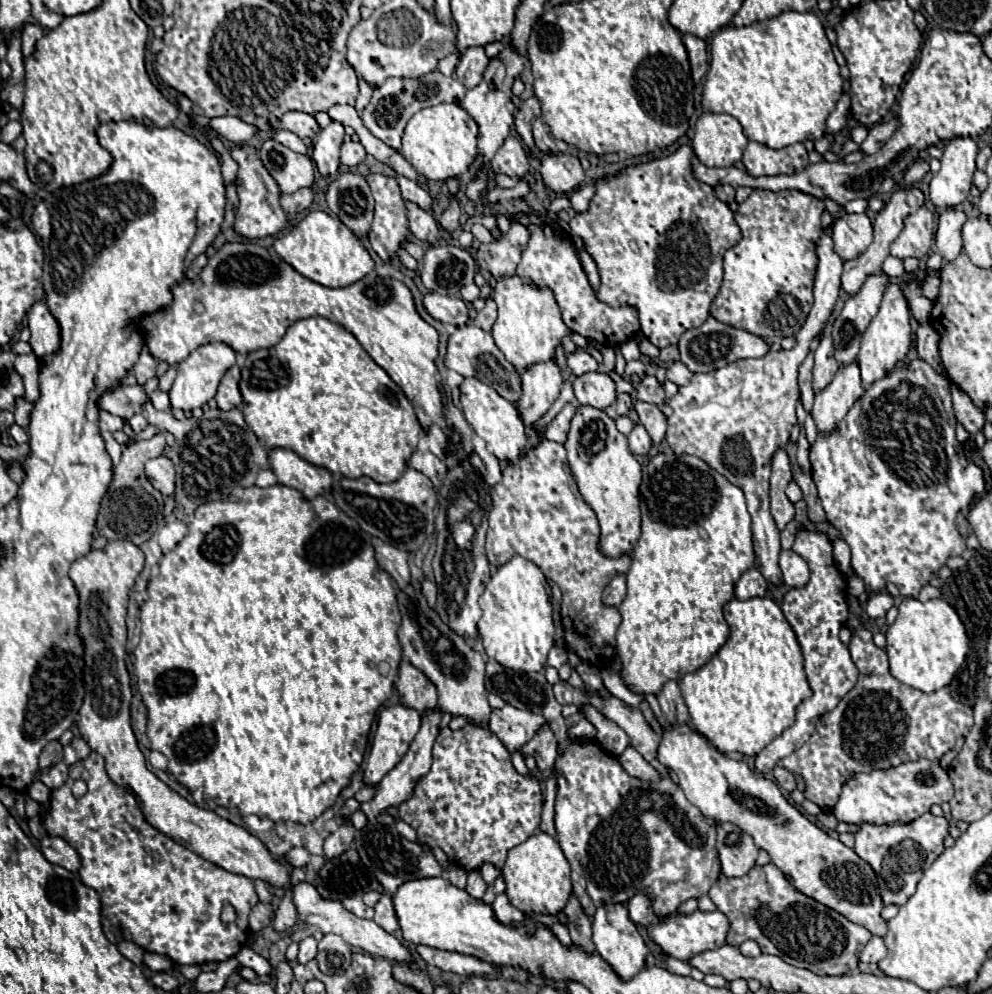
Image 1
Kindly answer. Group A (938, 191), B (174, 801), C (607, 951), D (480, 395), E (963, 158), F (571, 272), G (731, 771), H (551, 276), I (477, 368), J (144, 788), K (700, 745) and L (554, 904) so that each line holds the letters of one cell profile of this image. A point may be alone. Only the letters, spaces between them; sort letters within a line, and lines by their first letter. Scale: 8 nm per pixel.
A E
B J
C
D
F H
G K
I
L

